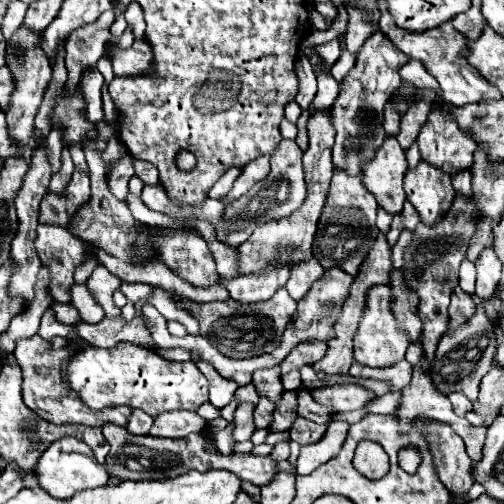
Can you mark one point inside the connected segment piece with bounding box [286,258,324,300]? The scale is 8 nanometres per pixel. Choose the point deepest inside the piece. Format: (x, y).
(301, 278)

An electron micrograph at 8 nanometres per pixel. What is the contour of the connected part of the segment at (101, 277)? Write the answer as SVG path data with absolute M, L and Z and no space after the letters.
M103 265L97 266L91 276L87 279L86 285L92 298L104 308L106 316L116 316L116 306L112 302L112 292L120 286L118 278L110 274Z

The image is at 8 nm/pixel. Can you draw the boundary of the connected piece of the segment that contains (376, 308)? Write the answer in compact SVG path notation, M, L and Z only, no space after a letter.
M380 284L368 288L364 296L364 308L362 308L362 318L354 336L354 358L366 366L372 368L384 368L392 366L406 356L406 348L410 344L406 332L398 326L398 318L392 310L394 298L392 298L392 286L390 284Z

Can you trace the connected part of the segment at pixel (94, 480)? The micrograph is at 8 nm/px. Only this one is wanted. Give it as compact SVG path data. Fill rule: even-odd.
M62 438L62 440L52 442L42 452L38 466L36 466L36 480L44 490L52 492L54 498L70 498L80 490L104 486L108 482L108 472L102 464L96 462L94 452L82 440Z

